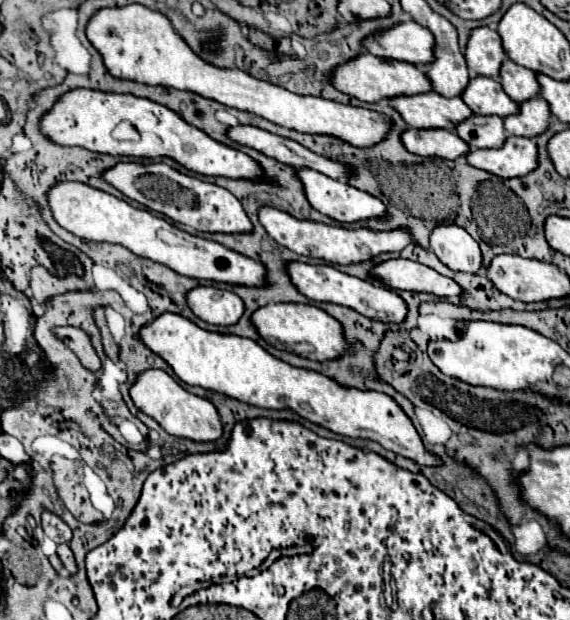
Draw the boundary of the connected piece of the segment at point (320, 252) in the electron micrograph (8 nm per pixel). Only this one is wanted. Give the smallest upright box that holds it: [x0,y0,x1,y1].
[259,205,413,265]

